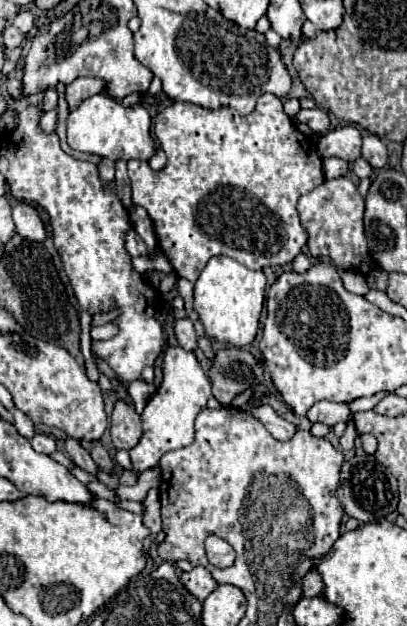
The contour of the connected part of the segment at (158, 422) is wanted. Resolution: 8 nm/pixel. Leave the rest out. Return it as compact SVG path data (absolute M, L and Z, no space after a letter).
M166 347L164 351L164 381L160 385L160 389L152 395L152 399L148 401L148 405L144 407L142 413L142 439L138 441L136 447L130 449L130 457L132 457L132 465L136 471L146 471L158 465L160 457L172 449L178 449L180 445L190 445L194 441L194 419L196 415L206 407L206 401L212 397L210 391L210 381L204 375L198 359L194 353L184 351L182 347Z

